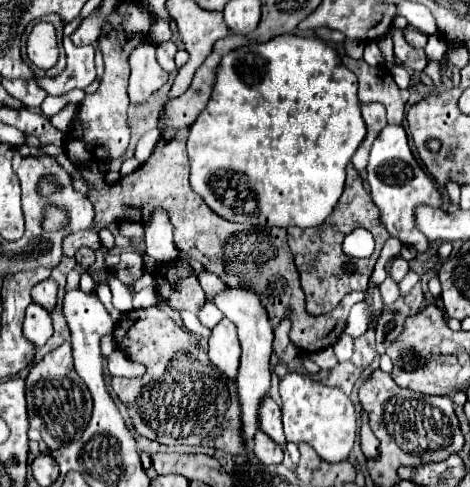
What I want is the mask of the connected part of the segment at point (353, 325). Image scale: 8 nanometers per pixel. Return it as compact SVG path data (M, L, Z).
M365 300L357 302L353 308L351 308L351 314L349 314L349 320L347 320L347 328L345 332L359 338L361 334L367 332L367 324L369 324L369 314L371 314L371 306Z

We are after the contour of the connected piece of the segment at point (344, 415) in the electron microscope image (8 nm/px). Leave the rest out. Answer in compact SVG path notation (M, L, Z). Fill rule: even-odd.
M287 372L279 382L279 392L283 400L285 436L289 442L311 444L327 462L341 462L351 454L357 436L357 414L351 398L343 390L321 384L299 372Z

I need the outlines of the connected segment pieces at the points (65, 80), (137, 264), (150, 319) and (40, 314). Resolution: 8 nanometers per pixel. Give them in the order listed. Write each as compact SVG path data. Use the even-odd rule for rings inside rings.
M69 48L67 68L55 78L37 78L39 86L51 96L63 96L71 88L85 90L95 80L93 56L93 48Z
M123 252L119 266L115 270L109 270L109 272L113 272L117 278L121 278L123 284L127 284L131 288L133 282L143 274L141 254L137 254L137 252Z
M149 306L125 312L115 324L113 338L127 360L143 364L147 370L141 378L111 380L111 388L125 404L137 434L167 446L203 444L227 454L245 454L237 386L211 364L195 334L175 324L167 312Z
M31 304L27 308L25 314L25 322L23 322L23 336L37 348L45 346L45 342L51 338L53 334L53 324L51 324L51 314L39 306L39 304Z

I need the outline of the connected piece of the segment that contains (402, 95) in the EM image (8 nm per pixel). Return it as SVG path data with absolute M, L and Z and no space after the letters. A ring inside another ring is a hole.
M343 56L343 64L359 78L359 102L379 102L387 108L389 124L403 124L409 90L401 90L385 66L369 66L365 60Z

